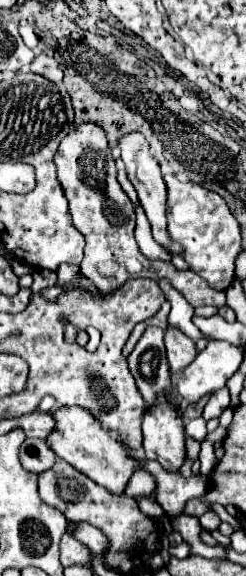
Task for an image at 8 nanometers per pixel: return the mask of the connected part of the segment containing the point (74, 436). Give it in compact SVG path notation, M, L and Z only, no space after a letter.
M59 407L57 411L51 411L55 419L55 429L47 437L49 447L55 451L55 455L75 469L83 471L87 477L97 481L99 485L107 487L109 491L123 493L131 473L137 469L137 461L133 461L123 445L99 423L91 417L87 409L81 407Z

